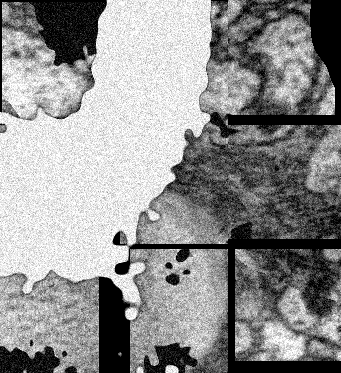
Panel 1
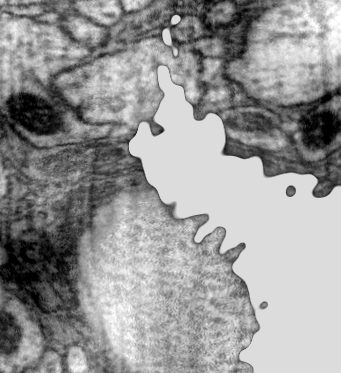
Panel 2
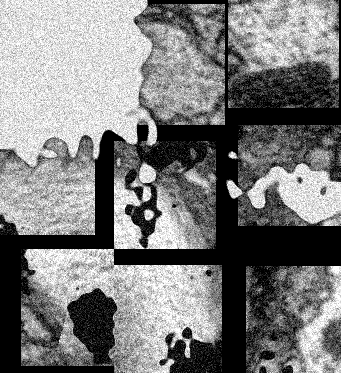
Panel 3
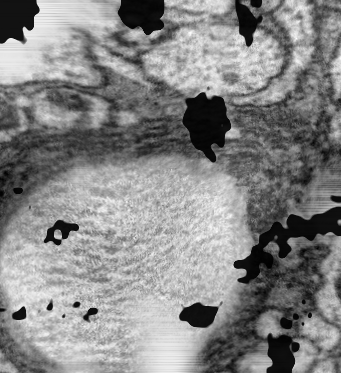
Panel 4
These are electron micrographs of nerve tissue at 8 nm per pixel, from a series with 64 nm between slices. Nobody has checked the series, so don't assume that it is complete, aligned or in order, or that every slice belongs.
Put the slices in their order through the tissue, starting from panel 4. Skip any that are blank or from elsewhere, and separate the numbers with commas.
4, 1, 2, 3

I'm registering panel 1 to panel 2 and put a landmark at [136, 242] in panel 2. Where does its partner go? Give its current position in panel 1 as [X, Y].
[153, 235]

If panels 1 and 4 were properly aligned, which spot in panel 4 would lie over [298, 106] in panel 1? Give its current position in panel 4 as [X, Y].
[312, 71]

